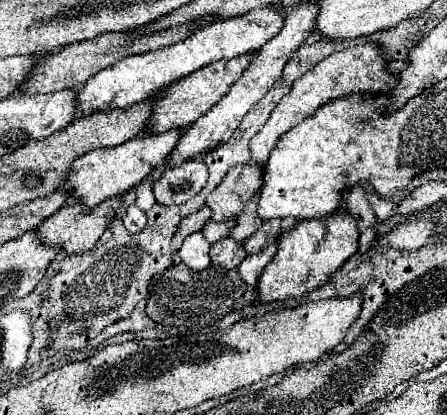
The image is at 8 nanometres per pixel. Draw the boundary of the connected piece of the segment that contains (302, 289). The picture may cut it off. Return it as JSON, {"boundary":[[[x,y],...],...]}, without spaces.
{"boundary":[[[335,210],[331,216],[317,220],[299,220],[291,230],[285,230],[277,238],[277,254],[267,264],[259,278],[257,294],[261,302],[275,302],[303,296],[321,284],[343,266],[343,262],[357,252],[359,230],[353,214]]]}

